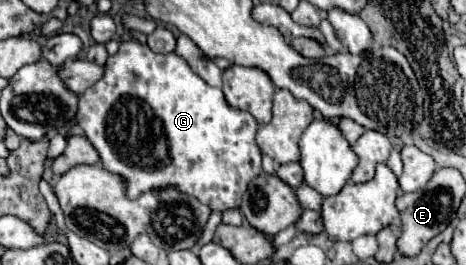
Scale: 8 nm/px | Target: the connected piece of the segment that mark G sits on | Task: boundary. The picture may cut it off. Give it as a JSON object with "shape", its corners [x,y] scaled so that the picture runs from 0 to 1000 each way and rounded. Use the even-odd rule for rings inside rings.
{"shape":[[[292,151],[258,158],[258,189],[227,234],[223,294],[172,362],[163,453],[210,566],[219,626],[270,672],[275,747],[292,747],[330,709],[373,702],[442,762],[455,792],[481,800],[511,785],[532,687],[562,657],[558,558],[545,528],[554,498],[545,438],[498,408],[481,347],[442,317],[382,204],[335,204]]]}

